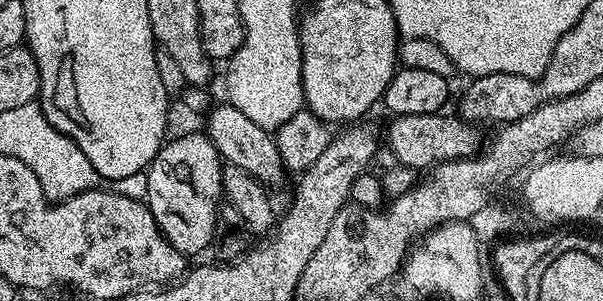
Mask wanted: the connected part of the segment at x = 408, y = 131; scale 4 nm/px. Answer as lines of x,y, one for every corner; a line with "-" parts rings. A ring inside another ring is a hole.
439,112
426,115
402,115
391,119
393,122
389,124
388,130
386,126
386,145
390,148
390,152
394,152
394,156
398,156
401,166
424,172
440,162
472,158
480,153
481,127
465,122
459,116
447,118
445,114

